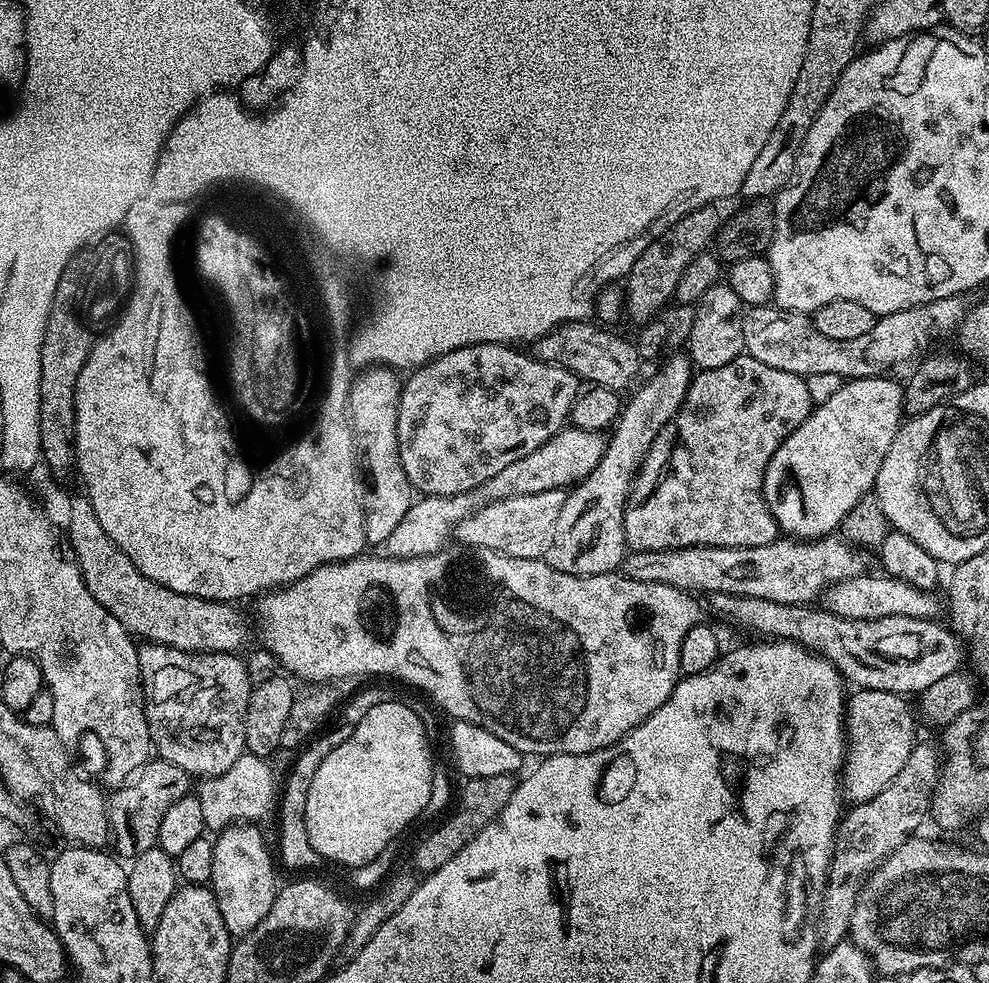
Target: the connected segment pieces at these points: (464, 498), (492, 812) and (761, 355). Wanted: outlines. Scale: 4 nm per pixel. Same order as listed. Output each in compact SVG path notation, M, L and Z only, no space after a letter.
M566 426L530 454L510 462L501 473L494 474L493 478L482 482L481 486L474 486L472 490L462 491L457 495L424 496L413 501L405 518L402 518L395 528L394 534L386 538L386 542L382 545L383 551L393 560L432 556L435 552L449 547L458 522L482 510L491 502L502 501L503 498L521 497L523 494L538 494L542 490L567 489L580 483L597 466L606 445L605 437L599 432Z
M494 774L494 778L465 779L464 785L460 788L460 797L456 800L456 809L452 817L445 824L440 824L420 845L412 856L412 864L420 871L420 874L427 874L438 870L438 866L446 866L470 838L474 838L490 821L496 819L496 815L510 802L510 794L514 794L518 780L515 775Z
M963 295L938 298L934 302L926 302L922 306L914 306L910 310L898 310L898 314L886 314L873 319L870 330L860 332L858 338L850 338L849 340L835 340L833 336L828 335L827 331L820 329L819 332L812 325L813 317L811 315L791 312L775 306L752 306L745 311L742 322L744 352L758 358L758 362L766 362L766 366L774 366L774 370L786 370L790 374L798 374L805 378L844 376L840 378L849 381L882 376L891 373L890 370L895 364L904 364L907 360L912 359L915 361L921 354L927 353L931 349L928 347L935 340L944 340L952 331L955 333L963 325L965 316L970 312L970 304L964 300L967 299Z

